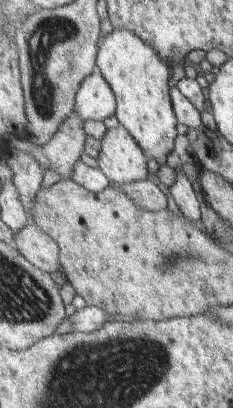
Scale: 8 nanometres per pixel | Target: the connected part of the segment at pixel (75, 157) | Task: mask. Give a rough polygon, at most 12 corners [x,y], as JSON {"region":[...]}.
{"region":[[71,112],[53,140],[41,146],[41,169],[73,178],[88,138],[85,120]]}

